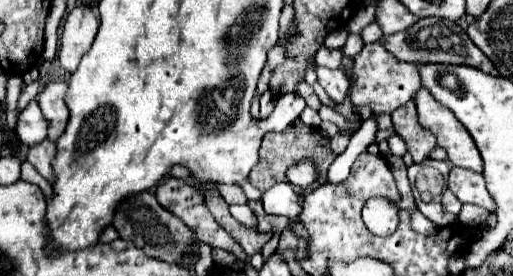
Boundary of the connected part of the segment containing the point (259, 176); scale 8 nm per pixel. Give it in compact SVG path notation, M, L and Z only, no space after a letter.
M296 119L294 123L290 123L290 125L288 125L284 131L280 131L280 133L274 133L274 131L266 133L264 139L262 139L262 147L260 147L260 167L256 165L256 167L252 169L252 173L250 173L252 185L254 185L256 189L260 189L260 191L266 191L264 187L274 187L276 183L286 181L286 169L288 169L290 165L298 163L298 159L302 159L302 157L310 157L310 159L314 159L314 161L318 163L318 169L320 169L320 179L318 179L318 181L326 183L326 181L328 181L328 179L326 179L328 167L330 167L330 163L338 157L338 153L334 153L334 151L330 149L330 139L328 139L328 137L324 137L318 129L306 127L300 119Z

